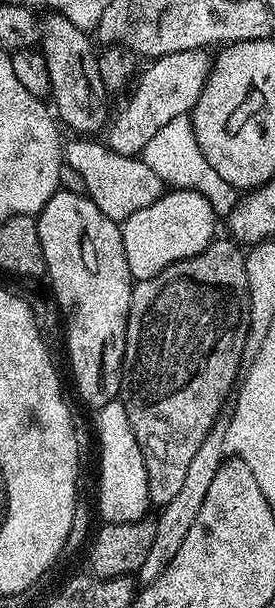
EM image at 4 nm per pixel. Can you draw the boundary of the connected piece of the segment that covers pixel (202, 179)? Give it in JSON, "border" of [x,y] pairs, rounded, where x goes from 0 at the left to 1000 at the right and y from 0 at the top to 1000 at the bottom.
{"border":[[[691,189],[636,191],[600,209],[578,211],[564,224],[516,243],[509,263],[578,289],[589,301],[662,313],[716,314],[767,336],[775,350],[796,359],[829,357],[829,352],[862,339],[869,316],[782,283],[756,268],[749,257],[724,245],[724,230],[709,229],[709,211]]]}

